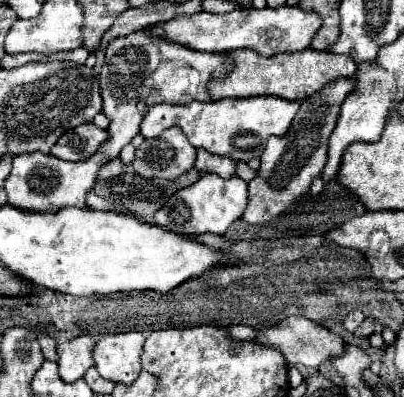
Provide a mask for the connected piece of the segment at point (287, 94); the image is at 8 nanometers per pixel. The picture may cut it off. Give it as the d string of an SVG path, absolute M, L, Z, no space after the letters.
M250 49L224 53L236 59L236 69L226 79L212 79L208 91L214 99L224 97L256 97L256 95L278 95L288 101L304 101L310 95L318 93L322 85L330 85L340 77L356 77L356 63L350 55L320 53L320 51L300 51L300 53L282 53L274 57L262 57Z

